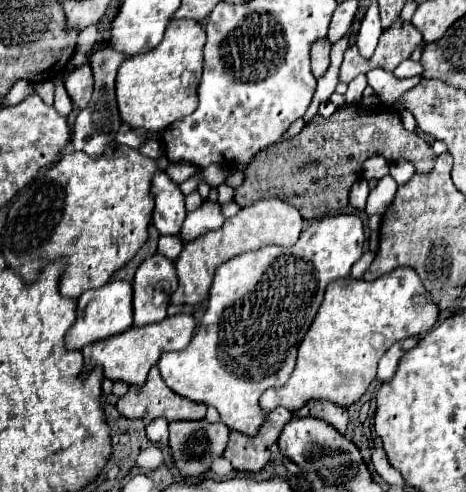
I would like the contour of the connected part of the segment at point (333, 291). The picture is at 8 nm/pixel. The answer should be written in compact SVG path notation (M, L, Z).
M396 268L374 282L344 278L326 288L324 302L298 346L298 362L292 378L280 390L266 390L260 408L270 412L278 406L290 412L310 400L330 400L348 408L358 402L376 376L382 354L402 338L426 334L438 320L438 308L424 290L418 274L410 268Z

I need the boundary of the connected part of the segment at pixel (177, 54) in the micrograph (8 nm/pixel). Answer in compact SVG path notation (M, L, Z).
M170 20L164 40L154 50L126 58L116 78L116 98L122 122L134 130L160 132L172 122L192 114L198 106L204 42L206 32L196 20Z

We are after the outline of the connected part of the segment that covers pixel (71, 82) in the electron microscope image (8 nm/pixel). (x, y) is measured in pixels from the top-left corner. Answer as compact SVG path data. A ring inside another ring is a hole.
M88 64L76 68L68 78L66 78L66 90L74 102L76 108L86 108L92 90L94 90L94 78L92 78L92 68Z

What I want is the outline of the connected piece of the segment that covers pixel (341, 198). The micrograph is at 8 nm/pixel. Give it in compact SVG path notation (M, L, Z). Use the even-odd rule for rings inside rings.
M350 104L338 108L330 118L314 116L314 120L306 124L298 136L272 144L266 150L258 152L254 156L254 162L244 172L244 184L236 188L236 202L240 206L252 206L254 202L264 198L280 198L294 204L304 220L320 218L330 210L348 206L348 192L352 184L360 179L364 160L374 156L374 152L384 156L388 162L408 160L420 174L432 170L436 162L432 146L422 136L418 136L416 132L408 132L402 126L396 108L382 106L382 110L378 110ZM306 156L316 158L320 166L316 170L296 172L296 162Z

